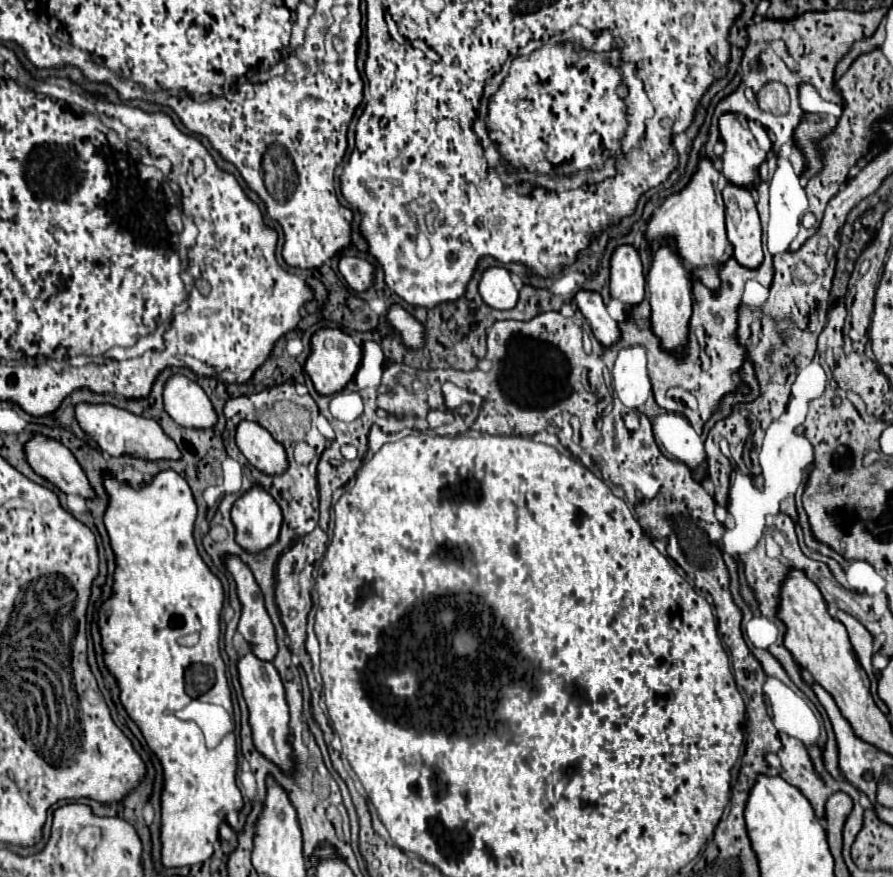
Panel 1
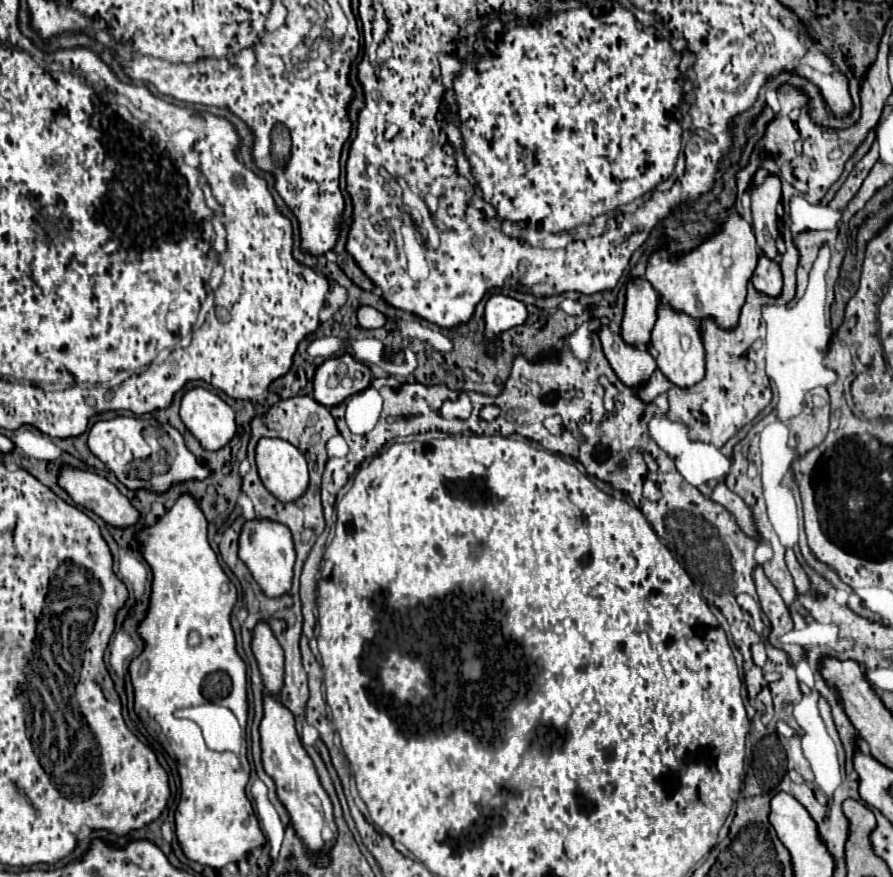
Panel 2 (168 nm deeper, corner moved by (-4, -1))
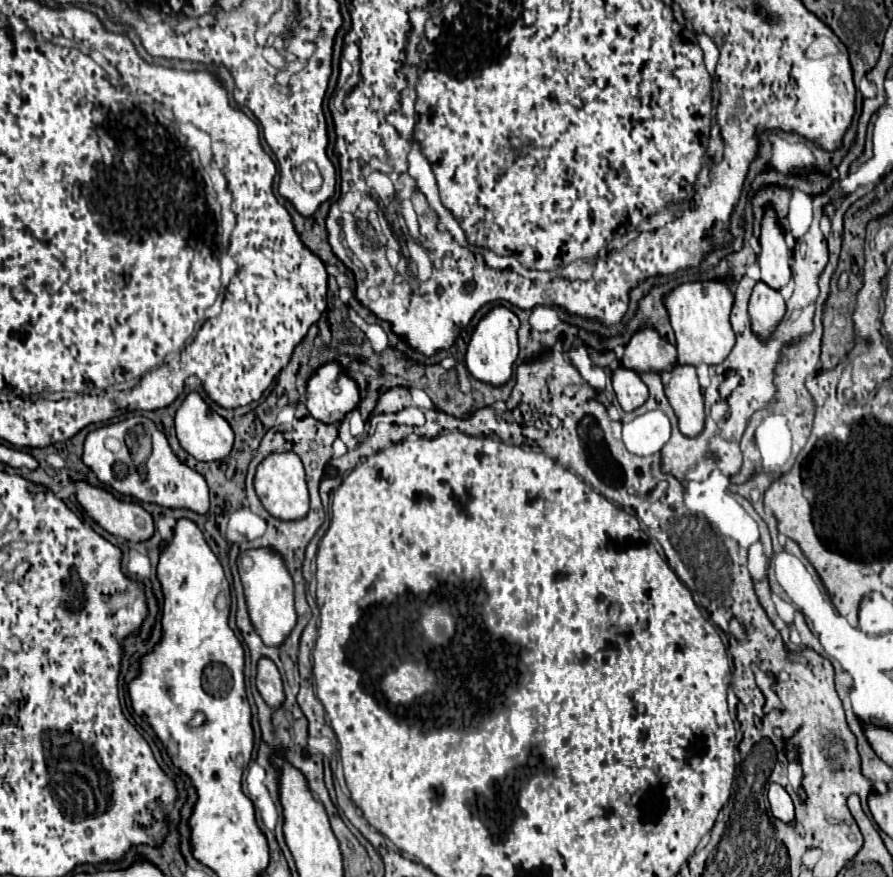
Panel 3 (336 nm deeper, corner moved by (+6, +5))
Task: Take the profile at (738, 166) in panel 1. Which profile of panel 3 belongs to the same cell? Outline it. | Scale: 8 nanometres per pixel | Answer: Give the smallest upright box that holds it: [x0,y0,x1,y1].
[758,204,790,290]

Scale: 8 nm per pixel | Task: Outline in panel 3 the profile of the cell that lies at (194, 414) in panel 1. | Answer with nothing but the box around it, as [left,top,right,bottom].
[176,392,234,462]

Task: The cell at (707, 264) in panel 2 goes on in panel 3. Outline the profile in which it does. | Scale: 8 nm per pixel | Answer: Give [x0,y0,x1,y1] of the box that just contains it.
[664,276,734,364]

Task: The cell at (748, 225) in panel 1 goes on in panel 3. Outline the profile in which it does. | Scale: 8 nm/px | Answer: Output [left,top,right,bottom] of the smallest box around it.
[748,280,786,336]

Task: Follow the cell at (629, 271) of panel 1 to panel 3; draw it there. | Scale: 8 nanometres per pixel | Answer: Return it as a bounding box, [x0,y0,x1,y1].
[622,328,676,372]

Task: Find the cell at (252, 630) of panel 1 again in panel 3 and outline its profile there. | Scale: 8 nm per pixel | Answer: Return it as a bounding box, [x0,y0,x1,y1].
[256,656,284,708]

